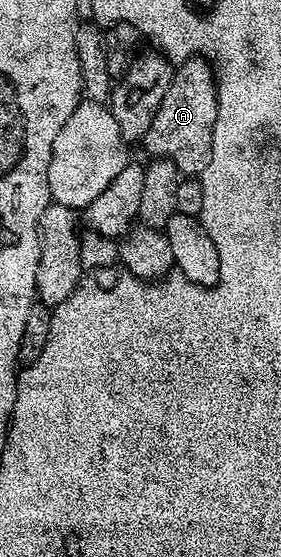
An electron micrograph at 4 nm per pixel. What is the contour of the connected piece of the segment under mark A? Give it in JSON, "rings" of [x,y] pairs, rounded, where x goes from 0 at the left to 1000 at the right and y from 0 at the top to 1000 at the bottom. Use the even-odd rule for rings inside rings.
{"rings":[[[719,102],[669,106],[616,129],[594,165],[541,210],[537,228],[498,251],[502,262],[520,262],[523,280],[612,289],[637,316],[715,316],[747,287],[772,201],[776,153],[751,115]]]}

